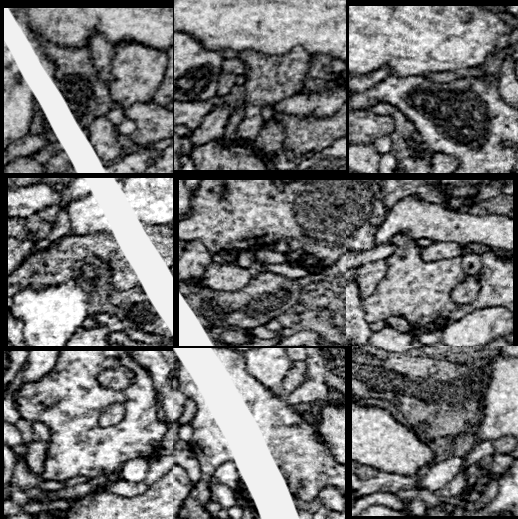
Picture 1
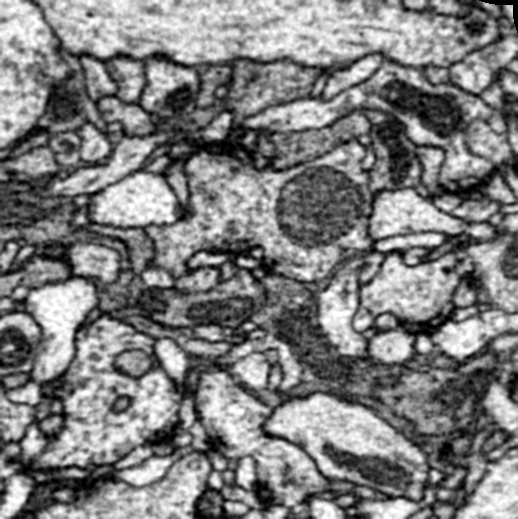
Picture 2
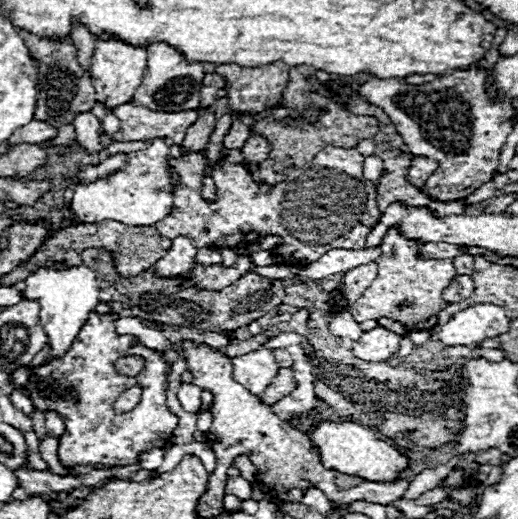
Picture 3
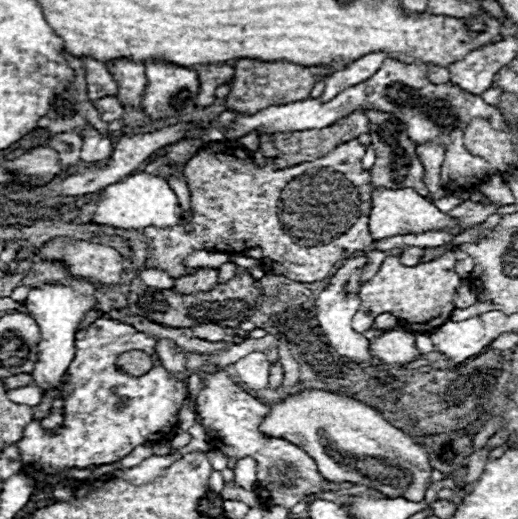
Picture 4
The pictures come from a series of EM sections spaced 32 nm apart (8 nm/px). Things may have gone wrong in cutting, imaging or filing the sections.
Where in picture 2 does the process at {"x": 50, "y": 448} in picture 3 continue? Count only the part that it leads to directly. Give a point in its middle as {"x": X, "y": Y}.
{"x": 50, "y": 426}

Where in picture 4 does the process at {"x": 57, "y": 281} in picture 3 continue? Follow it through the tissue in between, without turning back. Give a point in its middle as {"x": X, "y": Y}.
{"x": 57, "y": 309}

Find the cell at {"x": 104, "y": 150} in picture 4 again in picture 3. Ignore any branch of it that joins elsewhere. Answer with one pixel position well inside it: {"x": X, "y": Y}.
{"x": 88, "y": 128}

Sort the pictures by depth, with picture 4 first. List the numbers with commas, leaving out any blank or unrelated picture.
4, 2, 1, 3

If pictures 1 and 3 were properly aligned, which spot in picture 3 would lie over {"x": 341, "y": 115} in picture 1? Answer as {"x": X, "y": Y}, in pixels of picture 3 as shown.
{"x": 327, "y": 126}

